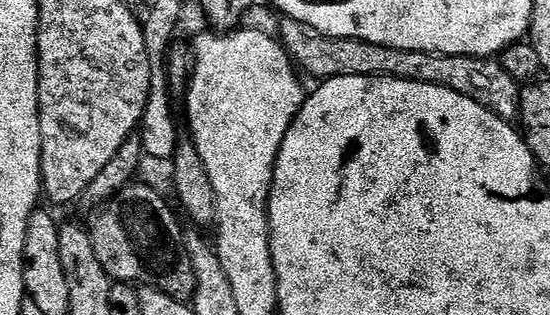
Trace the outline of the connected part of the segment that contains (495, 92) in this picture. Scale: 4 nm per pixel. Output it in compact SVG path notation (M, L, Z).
M283 18L281 22L276 35L282 46L303 72L306 70L308 74L315 75L315 80L318 81L335 79L338 75L391 75L397 79L447 87L456 93L472 97L472 101L485 107L492 101L500 103L502 95L506 97L510 95L510 91L520 90L519 80L514 80L509 69L504 64L497 63L499 60L494 57L445 55L379 47L377 43L367 43L365 39L333 39L319 35L316 29L312 29L312 25L304 25L304 21Z

